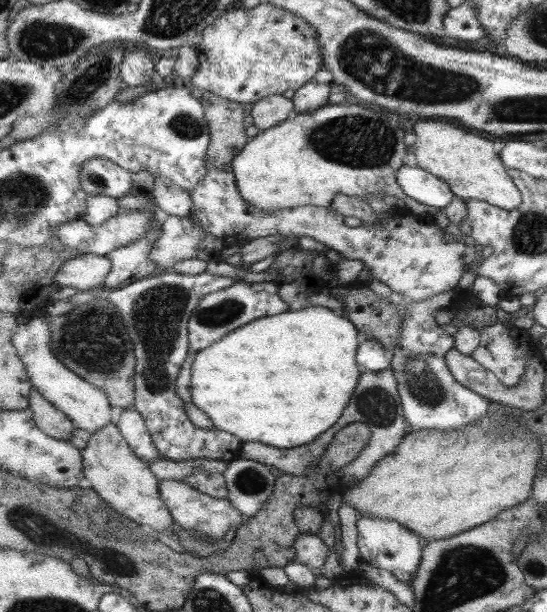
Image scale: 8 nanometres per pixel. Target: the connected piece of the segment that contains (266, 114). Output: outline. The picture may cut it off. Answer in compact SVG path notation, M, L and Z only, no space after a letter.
M275 94L256 101L255 104L248 107L248 112L253 117L255 127L262 131L285 121L294 114L293 109L294 103L291 98Z

